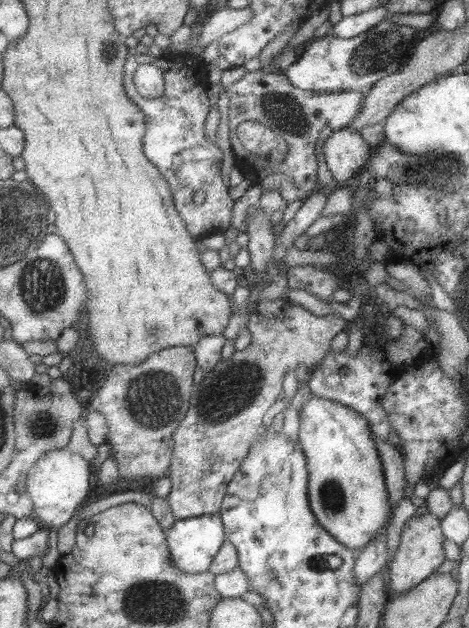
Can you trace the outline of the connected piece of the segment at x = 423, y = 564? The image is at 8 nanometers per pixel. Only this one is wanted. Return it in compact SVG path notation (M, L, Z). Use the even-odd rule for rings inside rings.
M428 512L419 517L412 516L406 521L400 532L398 547L387 563L385 571L387 585L395 593L405 593L405 591L409 591L417 583L421 583L426 577L429 577L445 561L442 545L444 540L445 537L440 531L440 521L437 520L435 515Z

